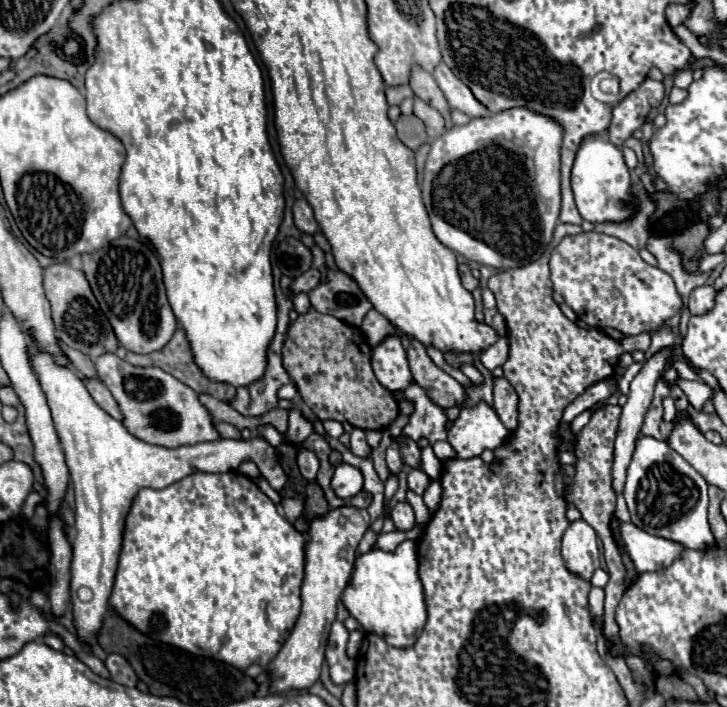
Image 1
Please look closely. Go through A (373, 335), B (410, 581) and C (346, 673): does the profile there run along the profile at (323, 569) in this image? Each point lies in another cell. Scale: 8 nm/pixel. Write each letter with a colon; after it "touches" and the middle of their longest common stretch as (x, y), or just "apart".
A: apart
B: touches (349, 578)
C: touches (327, 639)

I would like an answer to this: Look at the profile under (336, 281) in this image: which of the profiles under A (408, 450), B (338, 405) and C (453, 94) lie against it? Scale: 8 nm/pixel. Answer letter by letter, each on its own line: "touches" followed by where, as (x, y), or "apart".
A: apart
B: touches (334, 316)
C: apart

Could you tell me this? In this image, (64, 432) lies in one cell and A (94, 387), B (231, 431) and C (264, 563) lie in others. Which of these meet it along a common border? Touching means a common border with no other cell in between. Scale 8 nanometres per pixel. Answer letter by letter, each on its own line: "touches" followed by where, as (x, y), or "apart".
A: touches (98, 403)
B: touches (231, 438)
C: touches (131, 506)

